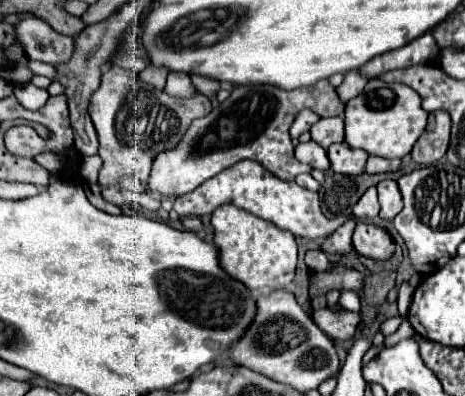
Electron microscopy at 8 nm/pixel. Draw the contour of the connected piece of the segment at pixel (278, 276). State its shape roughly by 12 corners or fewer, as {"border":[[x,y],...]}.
{"border":[[235,205],[213,211],[221,269],[247,289],[295,279],[289,231]]}

